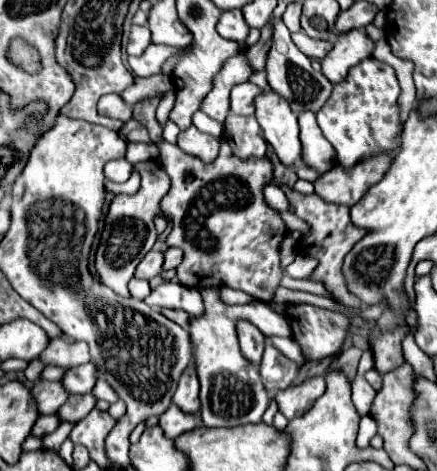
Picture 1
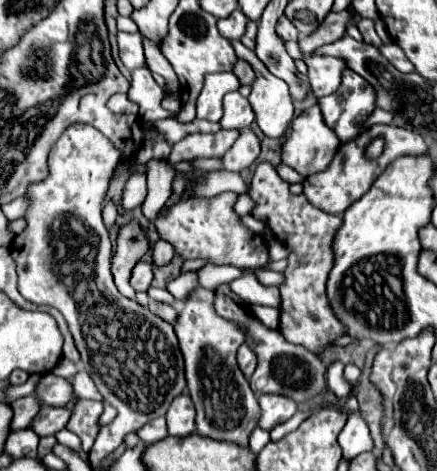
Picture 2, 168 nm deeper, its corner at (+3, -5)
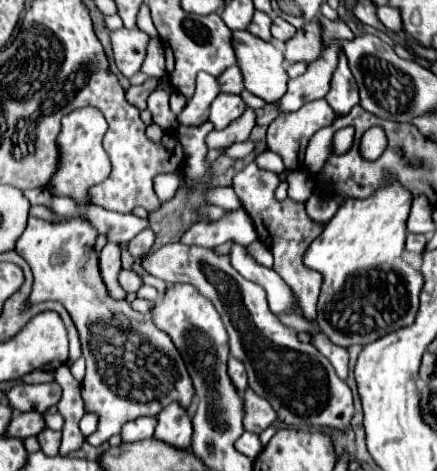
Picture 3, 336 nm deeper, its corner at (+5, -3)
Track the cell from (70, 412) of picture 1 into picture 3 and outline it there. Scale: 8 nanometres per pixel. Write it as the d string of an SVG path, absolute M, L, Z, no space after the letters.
M16 412L12 416L12 422L8 426L8 436L16 436L16 438L28 438L28 436L38 436L38 432L42 432L42 428L46 428L44 422L44 414L40 412Z

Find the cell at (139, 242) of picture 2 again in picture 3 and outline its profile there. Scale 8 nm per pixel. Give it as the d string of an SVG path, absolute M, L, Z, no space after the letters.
M106 244L100 252L100 270L102 270L102 278L110 290L110 294L116 300L124 300L126 298L126 290L118 284L118 272L122 270L122 244Z

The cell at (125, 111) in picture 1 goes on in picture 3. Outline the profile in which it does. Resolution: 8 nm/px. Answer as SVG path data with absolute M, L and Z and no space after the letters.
M152 78L152 80L144 82L142 86L130 86L126 90L126 102L130 102L132 106L136 106L138 110L146 110L146 98L158 86L158 82L160 82L160 78L156 78L156 80Z

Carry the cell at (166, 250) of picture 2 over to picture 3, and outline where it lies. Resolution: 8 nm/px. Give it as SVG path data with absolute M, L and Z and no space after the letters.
M146 228L146 230L142 230L136 238L132 238L132 240L128 242L128 250L130 250L130 254L132 254L134 258L142 258L142 256L148 256L148 254L150 254L154 242L156 242L154 232L152 232L150 228Z

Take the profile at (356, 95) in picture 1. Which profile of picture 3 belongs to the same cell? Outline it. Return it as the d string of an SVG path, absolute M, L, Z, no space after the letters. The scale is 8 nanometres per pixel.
M340 56L338 68L332 76L332 84L330 84L330 92L326 94L326 102L330 104L336 116L346 116L346 112L350 112L354 106L360 104L358 86L354 84L354 76L344 56Z

